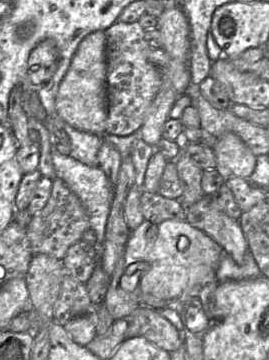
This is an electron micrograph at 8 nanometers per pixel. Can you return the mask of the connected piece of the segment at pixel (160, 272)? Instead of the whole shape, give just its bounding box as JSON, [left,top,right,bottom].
[124,220,222,301]

